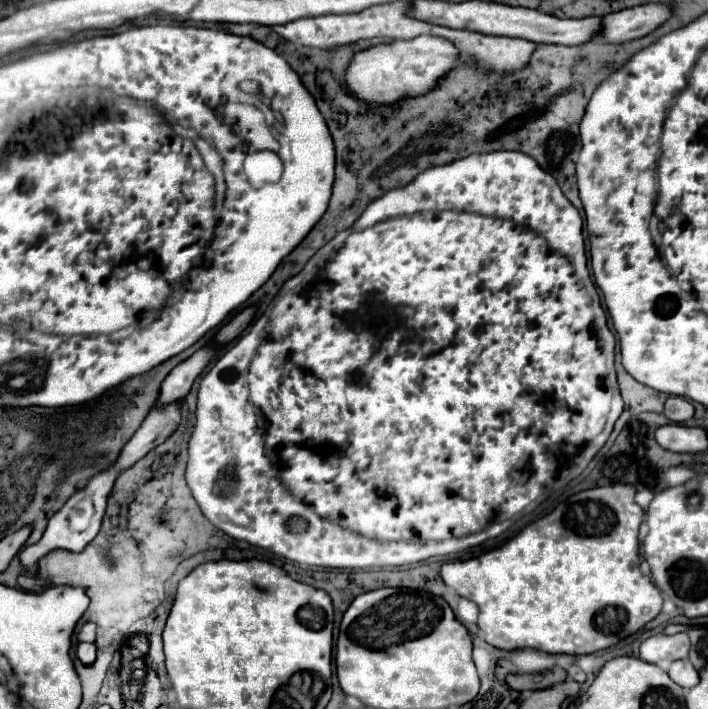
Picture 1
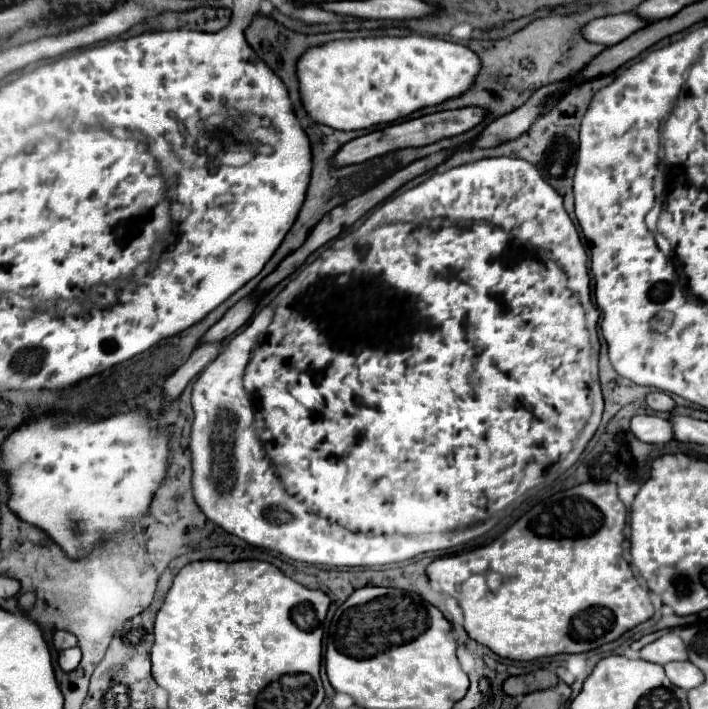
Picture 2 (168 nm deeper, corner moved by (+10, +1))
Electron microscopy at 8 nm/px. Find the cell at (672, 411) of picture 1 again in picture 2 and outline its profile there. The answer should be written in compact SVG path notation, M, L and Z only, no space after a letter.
M650 392L650 394L646 396L646 404L648 404L654 412L672 412L672 408L676 406L674 400L672 400L668 394L664 394L664 392Z

